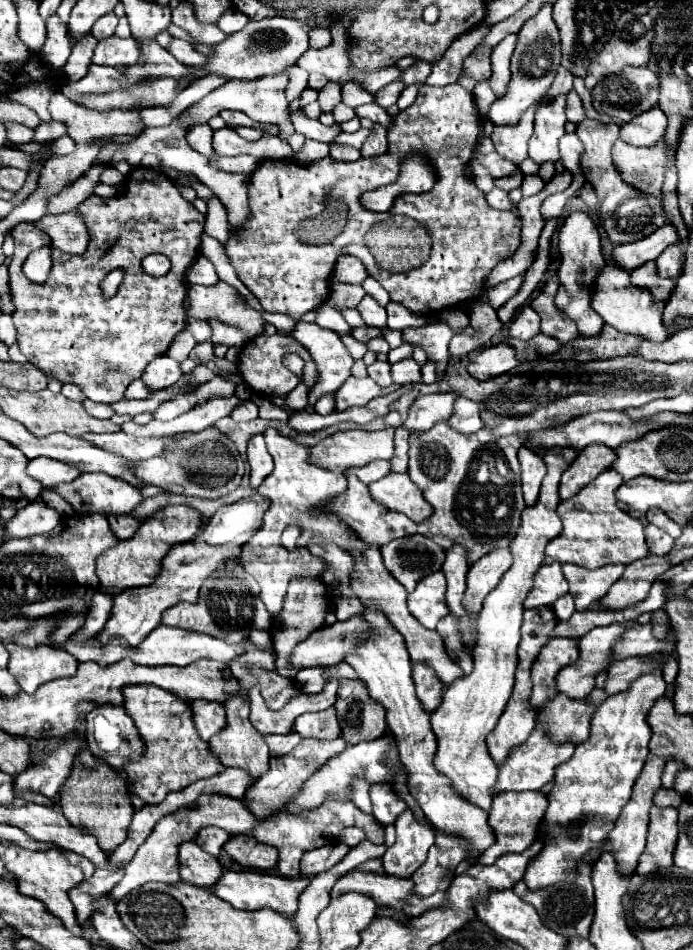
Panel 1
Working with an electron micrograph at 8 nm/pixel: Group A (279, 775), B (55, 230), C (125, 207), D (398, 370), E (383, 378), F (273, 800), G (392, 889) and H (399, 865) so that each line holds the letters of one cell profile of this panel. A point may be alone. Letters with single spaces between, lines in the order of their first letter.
A F
B
C
D
E
G
H

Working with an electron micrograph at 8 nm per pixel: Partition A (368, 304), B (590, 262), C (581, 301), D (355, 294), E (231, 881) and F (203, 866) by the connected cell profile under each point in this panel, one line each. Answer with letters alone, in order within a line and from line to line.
A
B C
D
E
F

